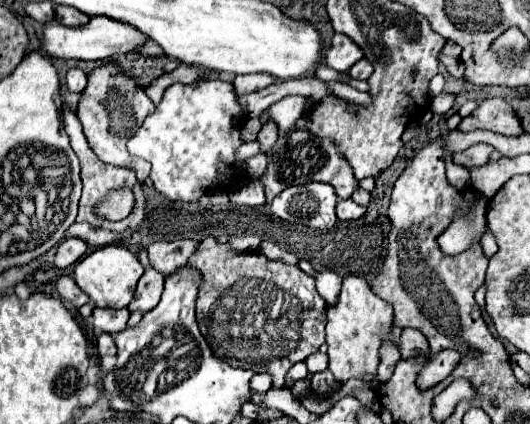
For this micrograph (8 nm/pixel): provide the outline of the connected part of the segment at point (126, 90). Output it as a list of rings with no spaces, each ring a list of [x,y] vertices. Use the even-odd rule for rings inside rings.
[[[109,63],[109,65],[95,69],[89,75],[89,85],[87,85],[85,93],[81,95],[77,117],[83,125],[83,133],[89,141],[89,147],[101,161],[117,167],[129,167],[137,173],[139,183],[145,183],[145,179],[149,177],[151,165],[137,157],[129,157],[129,153],[125,149],[125,143],[129,137],[117,135],[117,133],[137,133],[137,129],[143,125],[145,117],[149,117],[153,111],[155,111],[155,105],[153,105],[153,101],[149,101],[143,87],[135,85],[133,79],[125,77],[115,65]],[[133,87],[137,87],[137,89],[133,89]],[[115,91],[117,91],[117,97],[113,97]]]

